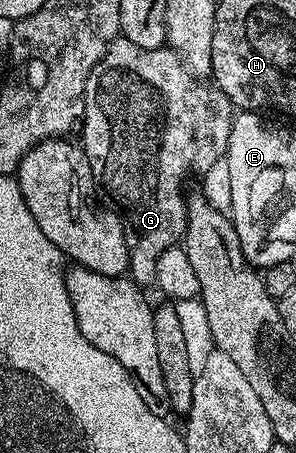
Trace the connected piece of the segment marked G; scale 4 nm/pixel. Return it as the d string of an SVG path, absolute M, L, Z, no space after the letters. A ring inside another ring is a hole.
M124 38L112 41L106 53L100 58L98 65L92 70L92 74L86 83L86 109L82 115L80 125L80 133L82 132L80 143L86 152L86 157L90 159L95 185L100 189L101 195L112 205L113 211L117 212L118 217L122 220L122 229L126 235L128 254L130 255L128 276L139 286L153 285L157 281L156 266L158 265L160 254L164 254L164 250L175 247L185 237L187 197L185 195L182 196L182 179L185 178L186 171L192 170L198 172L198 174L204 174L215 165L215 162L225 157L228 138L231 136L234 107L230 99L219 91L217 87L207 84L205 81L191 75L186 65L183 64L182 59L169 46L141 48L136 46L136 42L128 42Z

